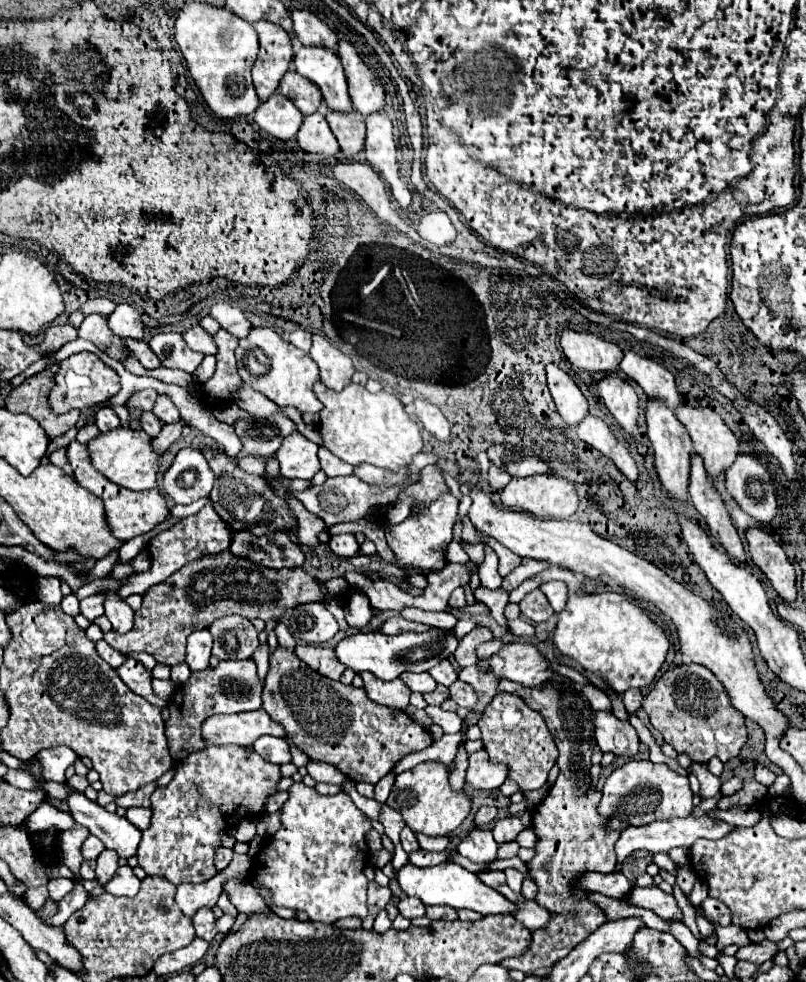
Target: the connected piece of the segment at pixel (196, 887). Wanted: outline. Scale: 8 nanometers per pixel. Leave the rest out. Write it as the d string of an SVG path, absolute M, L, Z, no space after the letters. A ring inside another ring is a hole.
M217 874L209 882L203 884L179 884L175 902L185 916L193 916L199 908L213 908L221 896L221 884L227 880L225 874Z

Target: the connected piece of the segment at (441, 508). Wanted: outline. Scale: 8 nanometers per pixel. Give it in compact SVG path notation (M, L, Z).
M445 492L445 494L441 494L441 498L433 500L423 510L413 510L409 514L409 518L403 520L401 524L387 526L385 528L387 544L395 554L395 564L403 566L403 568L409 566L409 568L423 570L423 572L443 570L443 566L447 564L443 546L449 544L453 538L453 526L457 520L457 504L459 504L459 500L453 496L453 492Z

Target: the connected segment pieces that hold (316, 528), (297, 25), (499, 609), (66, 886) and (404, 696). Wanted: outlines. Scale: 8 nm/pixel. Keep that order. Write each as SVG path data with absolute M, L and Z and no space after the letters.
M285 494L283 498L289 502L289 508L291 508L293 514L297 516L297 522L299 522L299 524L297 524L295 534L297 534L299 544L303 544L305 548L315 548L315 546L319 544L317 534L325 530L325 524L323 524L317 516L313 516L311 512L307 512L307 510L301 506L301 502L299 502L297 498L293 498L291 494Z
M293 10L293 32L303 46L323 46L337 50L335 32L309 10Z
M479 586L477 592L475 592L475 598L481 600L481 602L489 608L491 616L493 616L501 626L505 627L507 631L510 630L507 619L504 616L505 606L507 606L507 602L509 602L509 592L491 592L491 590Z
M53 878L53 880L49 880L47 888L49 888L49 896L57 902L57 900L61 900L65 894L69 894L73 890L73 882L65 880L65 878Z
M361 672L359 674L365 682L365 692L367 696L381 704L381 706L391 706L391 708L399 708L403 710L409 704L409 694L411 690L401 682L401 678L391 680L391 682L383 682L379 678L375 678L369 672Z

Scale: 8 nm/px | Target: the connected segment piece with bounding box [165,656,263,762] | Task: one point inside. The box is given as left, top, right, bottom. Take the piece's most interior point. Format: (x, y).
(226, 686)

